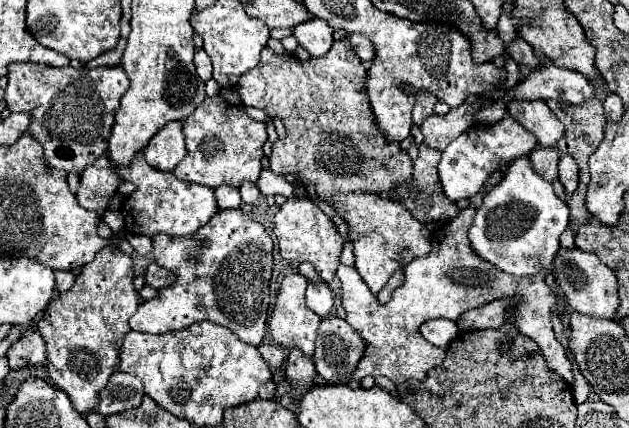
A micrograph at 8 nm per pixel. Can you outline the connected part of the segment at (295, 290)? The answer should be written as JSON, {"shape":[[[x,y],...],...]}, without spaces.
{"shape":[[[285,277],[281,283],[281,289],[279,289],[279,295],[277,295],[277,303],[273,309],[271,323],[269,323],[273,341],[283,345],[285,349],[299,347],[303,351],[303,355],[311,357],[313,349],[315,349],[315,337],[317,337],[319,321],[321,321],[321,317],[305,305],[305,279],[303,277]]]}

